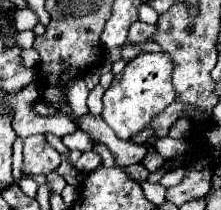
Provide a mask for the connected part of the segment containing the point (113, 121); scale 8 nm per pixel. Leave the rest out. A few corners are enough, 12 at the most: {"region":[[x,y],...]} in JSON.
{"region":[[168,54],[114,76],[104,122],[130,142],[174,102]]}

